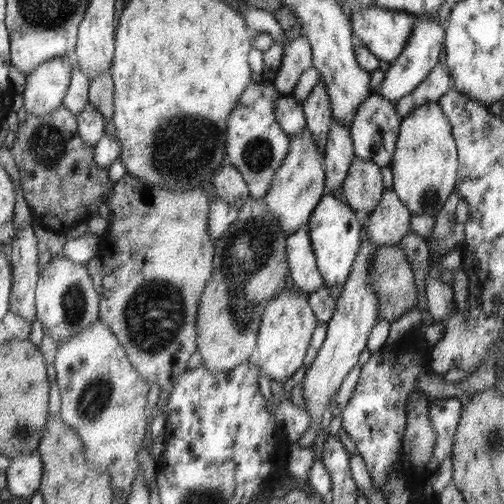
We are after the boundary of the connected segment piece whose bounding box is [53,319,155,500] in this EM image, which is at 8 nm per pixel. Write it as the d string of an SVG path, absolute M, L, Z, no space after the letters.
M102 319L78 334L66 338L64 342L59 342L53 365L61 396L61 419L69 427L77 430L77 435L85 443L89 466L93 466L93 469L108 470L114 493L127 500L141 467L137 460L139 449L145 442L147 428L150 428L149 420L155 413L153 410L147 410L150 383L136 369L136 365L129 361L126 348L120 344L118 336Z

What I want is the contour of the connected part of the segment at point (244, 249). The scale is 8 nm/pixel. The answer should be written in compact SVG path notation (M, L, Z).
M250 195L246 204L240 208L238 219L219 240L216 240L213 276L201 297L197 319L198 352L202 356L201 364L212 369L214 373L233 370L256 357L258 332L265 309L285 290L287 284L287 274L290 273L289 237L290 234L286 233L275 220L266 202Z

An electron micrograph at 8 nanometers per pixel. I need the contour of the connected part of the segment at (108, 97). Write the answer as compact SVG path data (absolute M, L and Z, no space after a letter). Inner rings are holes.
M102 72L99 76L91 79L89 100L95 108L101 111L105 117L108 130L112 130L112 120L116 111L114 78L110 72Z

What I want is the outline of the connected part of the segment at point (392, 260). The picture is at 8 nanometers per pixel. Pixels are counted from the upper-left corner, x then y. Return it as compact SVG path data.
M397 244L381 246L377 249L376 259L372 260L372 287L380 300L380 318L389 322L399 320L403 314L408 314L413 308L419 307L419 290L415 284L413 268L405 256L405 252Z

